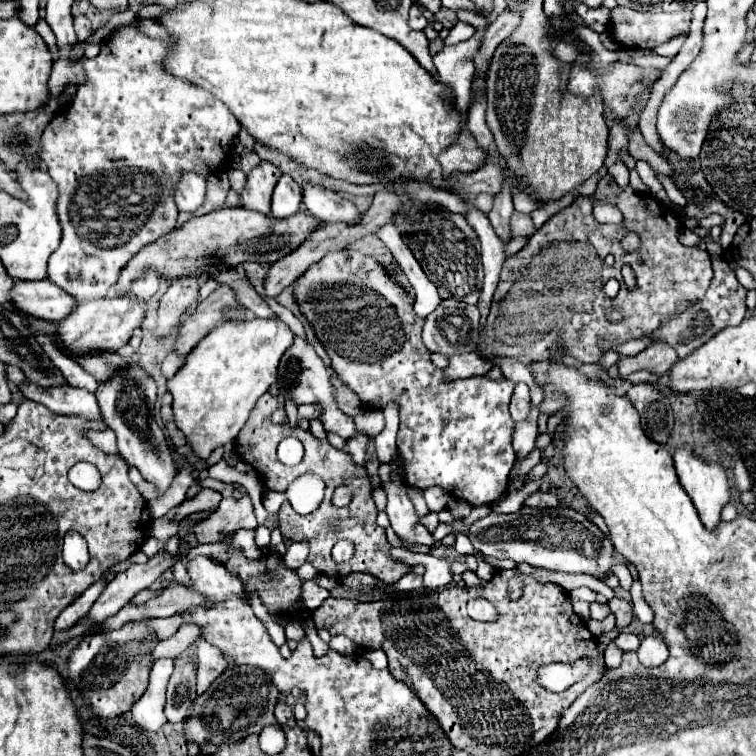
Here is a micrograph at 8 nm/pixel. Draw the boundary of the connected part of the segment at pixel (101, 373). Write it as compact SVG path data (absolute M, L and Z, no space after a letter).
M94 353L86 357L76 357L76 363L80 363L90 375L94 375L100 383L108 381L112 373L124 367L124 361L118 353Z

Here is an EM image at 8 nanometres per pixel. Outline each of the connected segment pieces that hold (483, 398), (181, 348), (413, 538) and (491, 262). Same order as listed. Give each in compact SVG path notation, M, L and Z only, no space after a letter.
M350 249L328 253L294 281L292 293L302 315L312 325L318 341L324 345L330 357L330 367L344 385L358 395L362 405L372 409L384 409L388 403L398 405L400 429L396 445L406 485L422 491L438 485L474 507L492 505L508 491L510 469L516 461L516 451L512 449L514 421L508 413L508 403L516 383L510 379L492 381L486 375L456 381L444 379L442 371L430 361L430 351L422 343L420 333L424 319L414 313L414 299L370 255Z
M222 285L208 299L200 301L196 311L182 323L172 351L176 355L190 353L194 349L194 345L222 321L222 315L224 315L222 309L236 307L236 305L238 305L238 301L236 301L234 291L226 285Z
M386 483L382 489L388 493L388 517L394 533L400 537L404 545L420 543L426 547L434 545L434 537L420 525L420 517L406 495L406 487L402 483Z
M468 203L468 213L466 213L466 219L470 221L470 225L476 229L478 237L480 237L480 243L482 243L482 265L484 265L484 287L482 287L482 295L480 295L480 313L482 313L482 319L488 317L488 307L490 307L490 301L492 301L492 295L496 291L496 285L500 281L500 271L502 271L502 265L506 261L506 245L498 239L498 235L494 233L488 217L478 211L476 207L472 207Z

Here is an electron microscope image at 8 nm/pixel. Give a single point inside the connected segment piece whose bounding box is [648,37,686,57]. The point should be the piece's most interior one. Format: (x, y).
(670, 49)

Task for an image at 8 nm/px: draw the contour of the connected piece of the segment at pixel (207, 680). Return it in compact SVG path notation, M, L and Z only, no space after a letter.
M202 637L196 641L198 645L198 695L206 693L212 681L230 665L226 655L214 645L206 643Z

